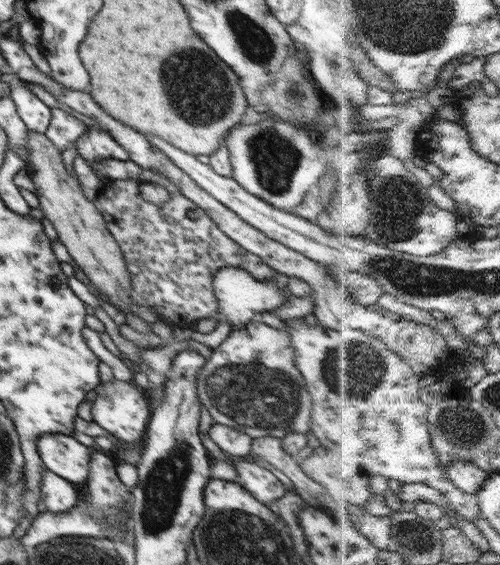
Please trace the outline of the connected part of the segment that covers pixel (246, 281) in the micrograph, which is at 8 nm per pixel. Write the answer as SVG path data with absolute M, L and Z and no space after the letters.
M234 267L219 269L212 286L219 302L221 321L235 325L236 328L247 326L251 320L259 319L264 311L273 312L286 302L282 289L288 287L287 277L283 273L275 273L269 281L258 281L251 273Z

